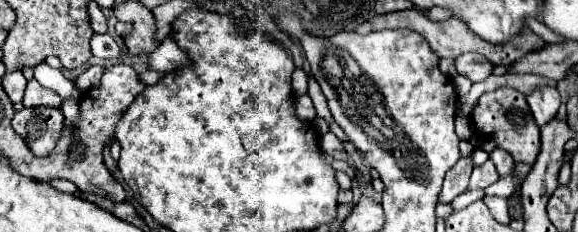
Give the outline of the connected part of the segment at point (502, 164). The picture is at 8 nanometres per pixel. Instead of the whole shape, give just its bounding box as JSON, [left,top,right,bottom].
[491,149,513,177]

